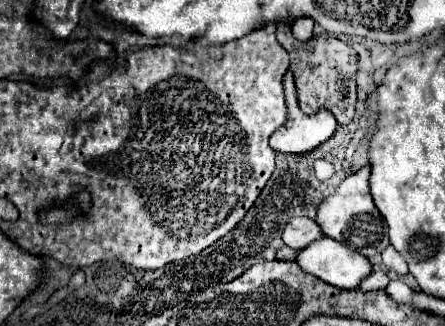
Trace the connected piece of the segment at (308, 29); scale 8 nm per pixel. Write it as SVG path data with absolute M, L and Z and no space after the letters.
M306 17L292 23L292 33L294 33L302 43L312 37L312 29L314 29L314 21L312 21L312 19L306 19Z

